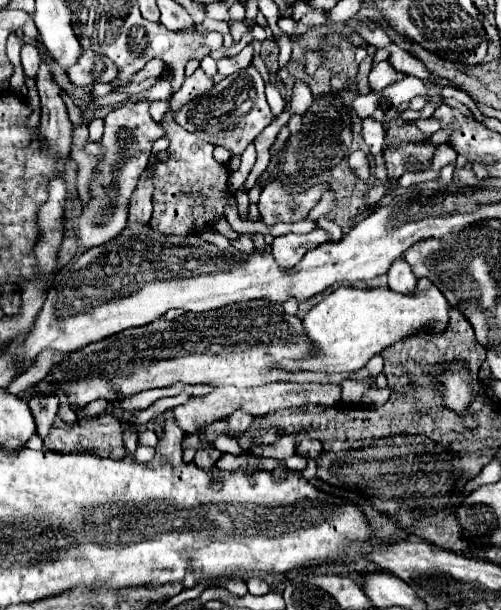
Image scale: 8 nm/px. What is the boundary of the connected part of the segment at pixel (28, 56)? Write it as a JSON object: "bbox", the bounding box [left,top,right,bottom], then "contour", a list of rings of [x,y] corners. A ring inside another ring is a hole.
{"bbox":[21,44,39,78],"contour":[[[25,44],[23,50],[21,50],[21,64],[23,64],[23,70],[25,70],[25,76],[29,78],[35,78],[37,72],[39,72],[39,52],[33,44]]]}

